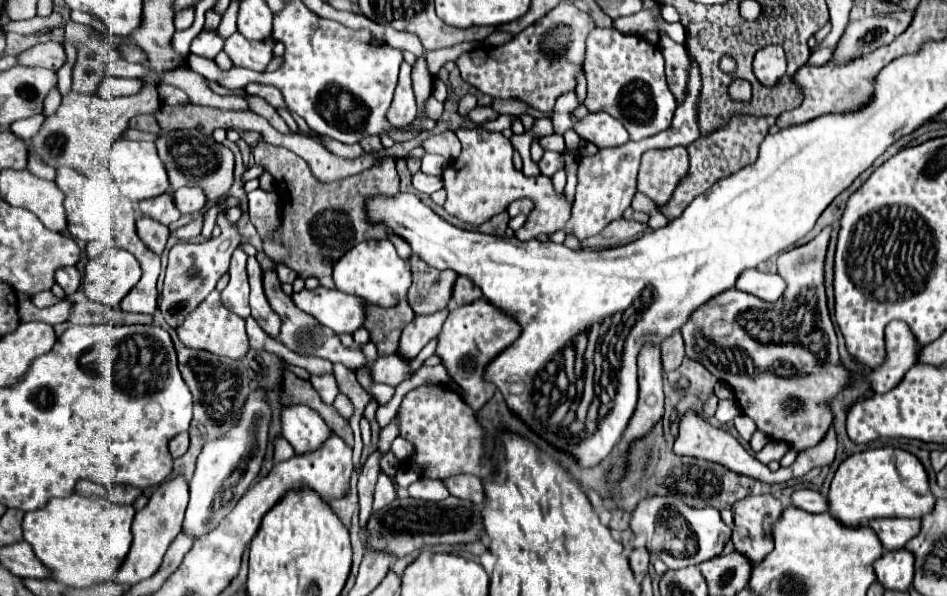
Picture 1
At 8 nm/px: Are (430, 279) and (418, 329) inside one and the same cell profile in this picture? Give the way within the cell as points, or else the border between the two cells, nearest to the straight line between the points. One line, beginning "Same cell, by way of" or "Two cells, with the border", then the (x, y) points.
Two cells, with the border (417, 316), (430, 316), (434, 313), (443, 312), (447, 308), (450, 308)

